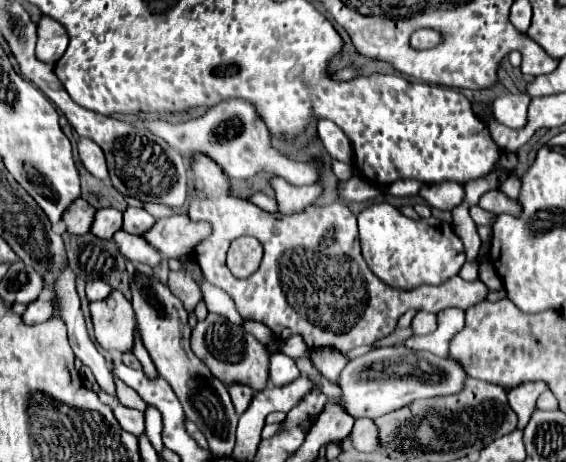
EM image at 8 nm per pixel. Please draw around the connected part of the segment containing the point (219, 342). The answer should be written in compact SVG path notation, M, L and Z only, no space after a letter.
M208 313L208 317L198 323L192 331L192 351L198 359L206 363L210 373L224 385L242 383L254 391L262 391L268 385L268 351L266 347L248 331L232 325L226 317Z

